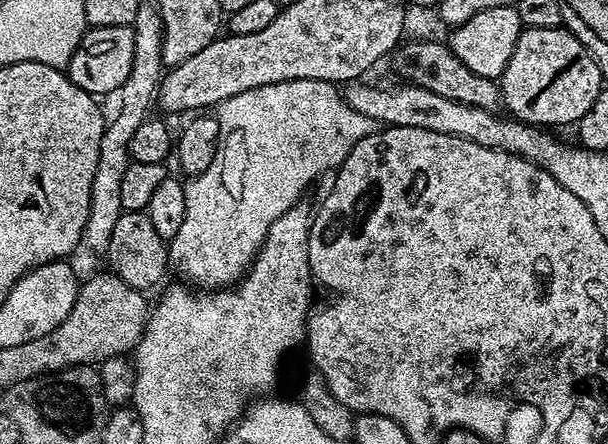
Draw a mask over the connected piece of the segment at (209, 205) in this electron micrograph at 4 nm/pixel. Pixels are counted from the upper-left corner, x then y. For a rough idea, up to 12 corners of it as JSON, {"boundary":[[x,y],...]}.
{"boundary":[[323,79],[218,104],[168,243],[237,284],[272,221],[380,124]]}

